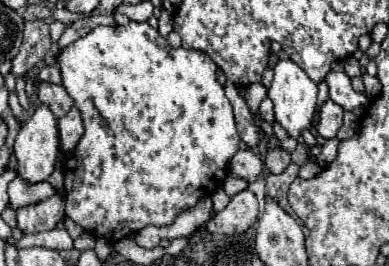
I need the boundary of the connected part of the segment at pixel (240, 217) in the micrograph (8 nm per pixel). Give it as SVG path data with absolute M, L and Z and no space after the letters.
M242 190L236 196L232 196L228 206L206 224L206 230L210 234L232 236L246 232L256 220L258 220L258 200L250 190Z

